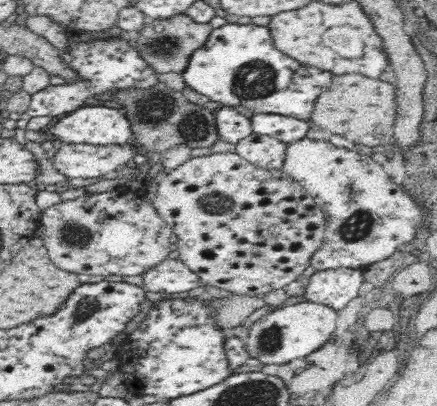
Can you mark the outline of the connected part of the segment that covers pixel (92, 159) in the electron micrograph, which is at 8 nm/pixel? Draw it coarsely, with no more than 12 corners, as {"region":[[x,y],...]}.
{"region":[[65,143],[51,158],[67,179],[132,166],[136,147]]}

